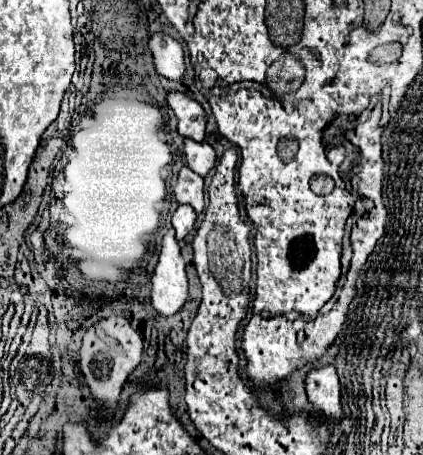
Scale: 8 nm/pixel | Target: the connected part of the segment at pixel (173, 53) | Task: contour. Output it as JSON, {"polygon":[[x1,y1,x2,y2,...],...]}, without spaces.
{"polygon":[[154,33,150,37,150,51,154,55,154,65,156,71,162,77,168,79,182,79,186,73,186,65,184,65,184,51,182,45,172,39,170,35,162,35,162,33]]}

